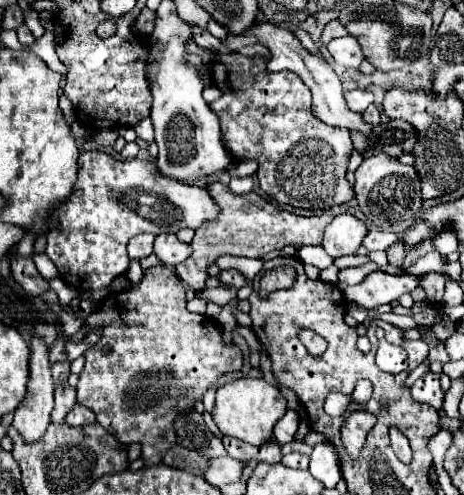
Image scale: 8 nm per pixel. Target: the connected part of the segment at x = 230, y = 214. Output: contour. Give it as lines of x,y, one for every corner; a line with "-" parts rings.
212,182
206,186
208,194
214,198
214,202
220,206
220,214
212,222
204,222
196,228
196,234
192,238
192,256
176,266
178,278
190,286
192,290
200,292
204,288
204,282
208,278
208,266
216,262
220,254
232,254
232,256
246,256
246,258
262,258
268,252
282,250
286,244
292,244
296,248
322,244
322,234
326,224
330,224
332,216
296,216
292,212
286,212
272,204
270,200
264,200
256,192
248,194
234,194
228,186
222,182

